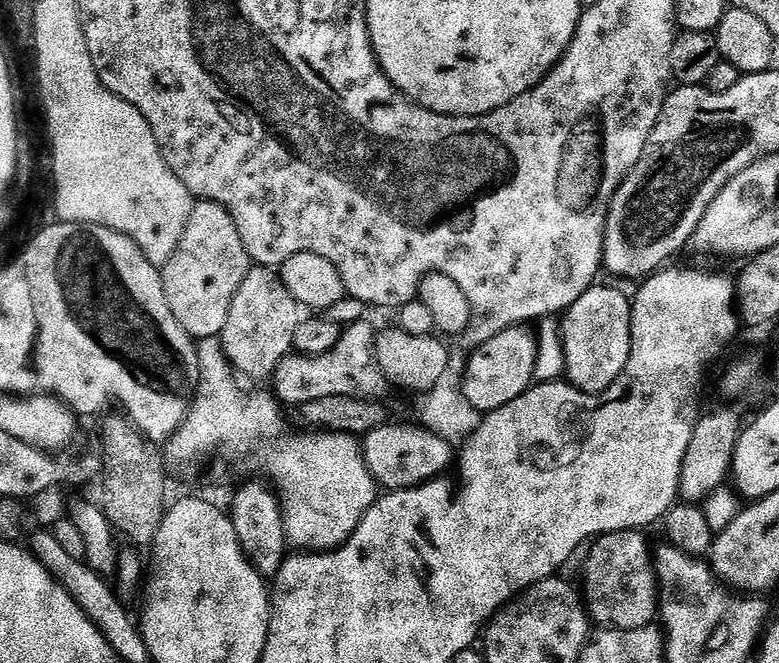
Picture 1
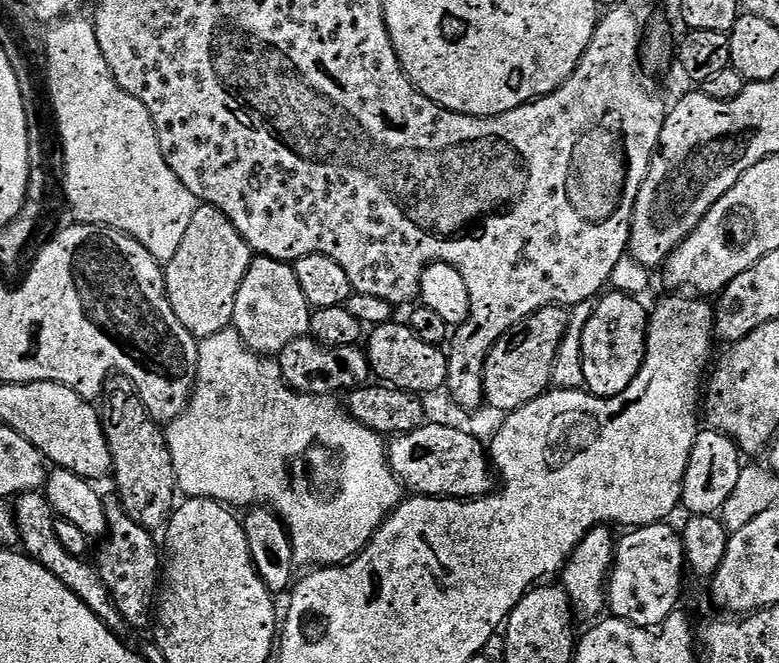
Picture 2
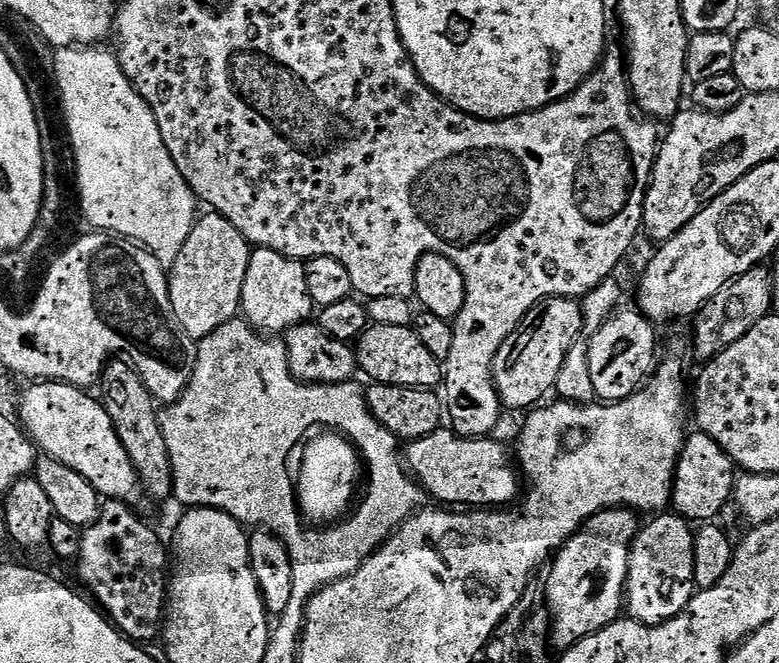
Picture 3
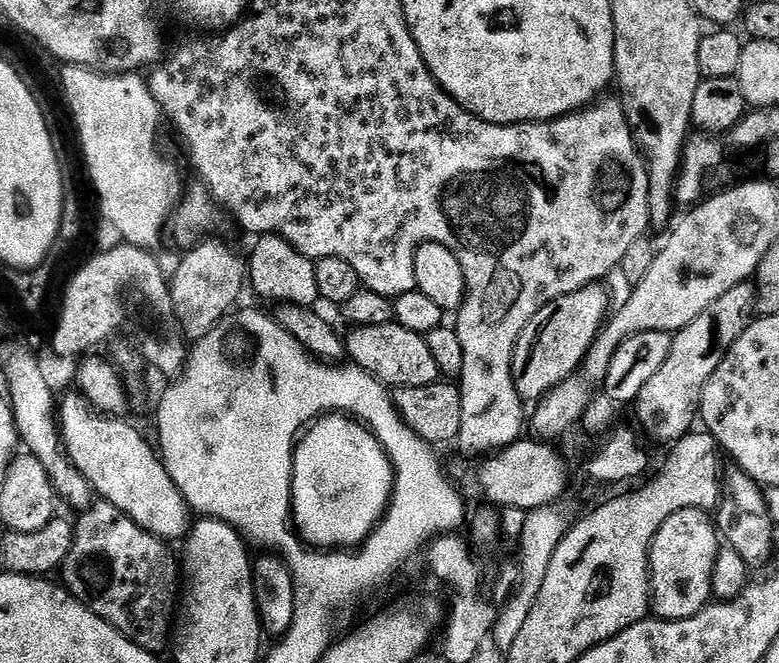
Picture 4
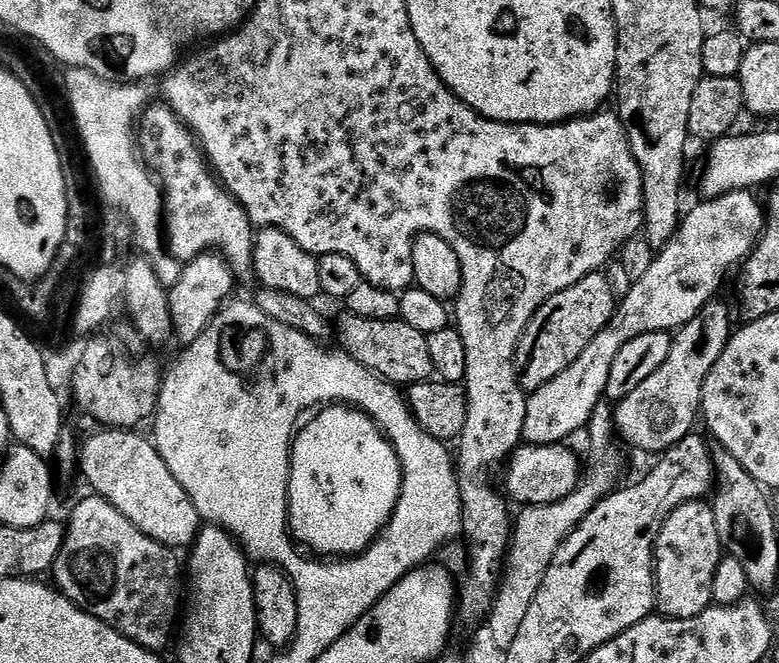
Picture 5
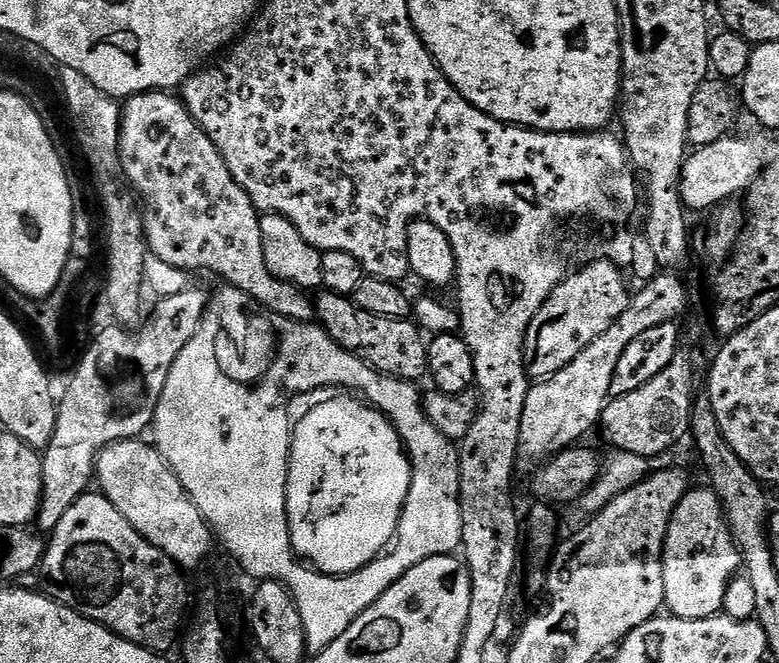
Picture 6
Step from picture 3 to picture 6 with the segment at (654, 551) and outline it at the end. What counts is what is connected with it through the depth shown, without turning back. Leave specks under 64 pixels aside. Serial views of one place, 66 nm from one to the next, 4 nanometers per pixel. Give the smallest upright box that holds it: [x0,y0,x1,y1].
[664,487,742,620]

